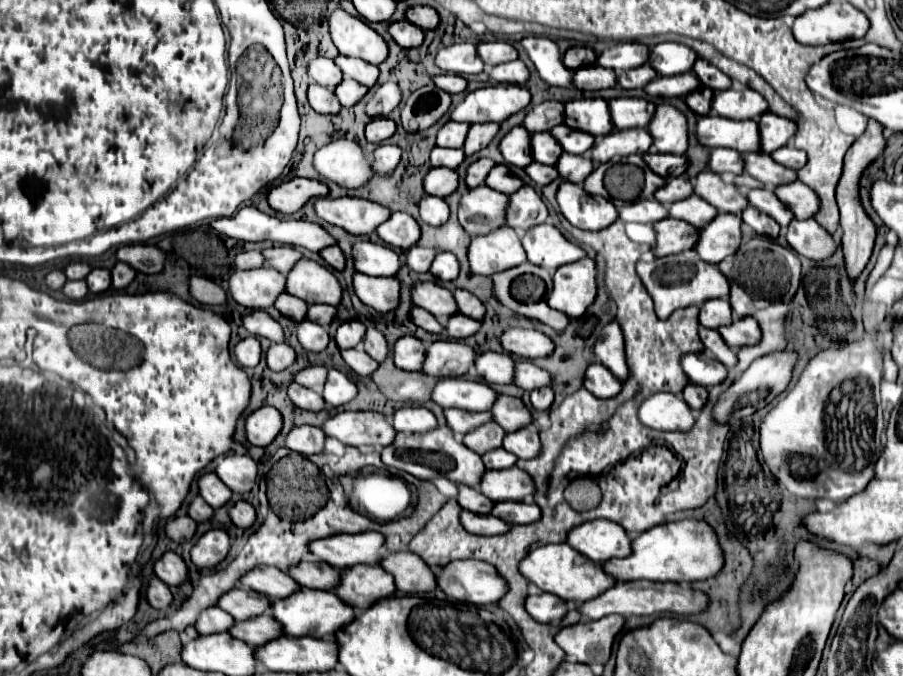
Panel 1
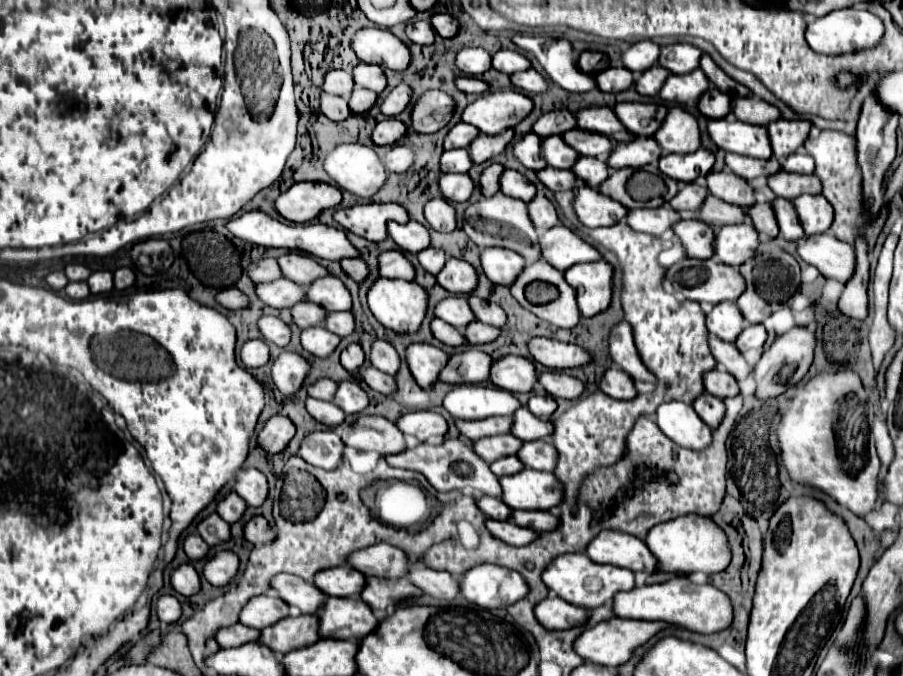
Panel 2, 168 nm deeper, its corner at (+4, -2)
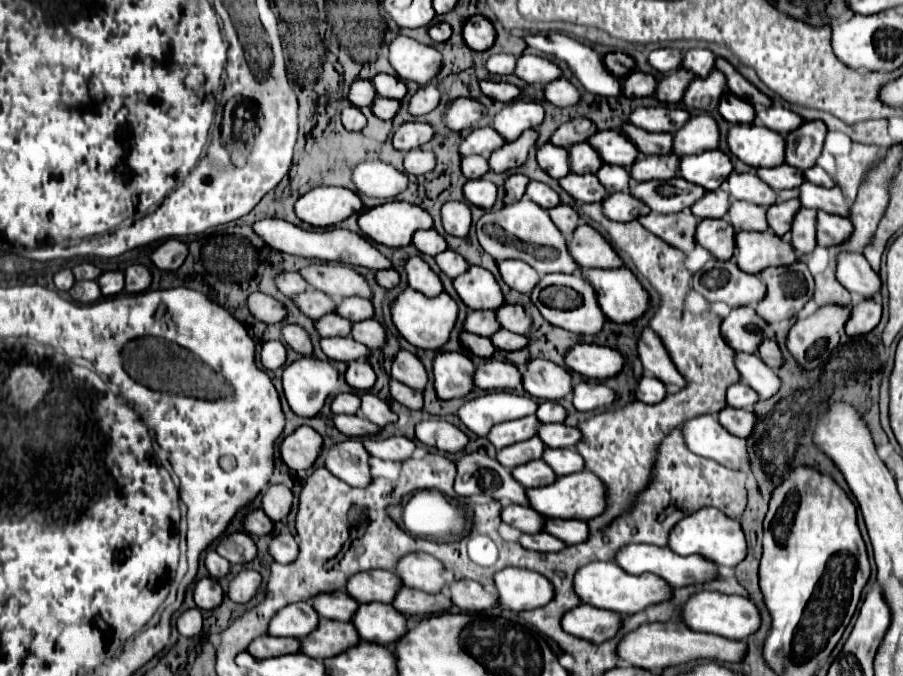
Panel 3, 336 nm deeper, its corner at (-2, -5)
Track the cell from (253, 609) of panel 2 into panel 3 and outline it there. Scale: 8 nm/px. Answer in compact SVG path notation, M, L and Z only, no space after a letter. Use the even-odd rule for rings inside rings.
M295 602L275 614L275 618L269 624L269 634L299 638L313 632L317 624L319 624L319 614L309 602Z

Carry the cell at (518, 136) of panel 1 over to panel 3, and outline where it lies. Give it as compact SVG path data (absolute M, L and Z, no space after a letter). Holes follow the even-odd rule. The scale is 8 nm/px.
M551 142L537 150L539 166L555 180L569 174L569 152L565 148L557 148Z

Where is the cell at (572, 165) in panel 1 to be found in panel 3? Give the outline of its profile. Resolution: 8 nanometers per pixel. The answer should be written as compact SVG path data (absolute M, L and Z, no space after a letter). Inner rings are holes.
M603 164L597 172L599 182L607 188L607 192L623 192L629 188L629 172L621 166L613 166L613 164Z

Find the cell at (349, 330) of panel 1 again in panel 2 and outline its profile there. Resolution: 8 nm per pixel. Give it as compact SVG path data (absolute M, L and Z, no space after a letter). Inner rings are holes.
M351 343L349 347L345 347L341 351L341 365L349 371L349 373L355 373L365 361L365 353L363 349L359 347L359 343Z

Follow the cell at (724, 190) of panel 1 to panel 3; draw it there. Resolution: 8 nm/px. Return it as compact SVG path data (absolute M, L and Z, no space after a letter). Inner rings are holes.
M733 172L727 180L729 194L733 200L745 200L759 206L773 206L777 202L777 194L769 188L757 174L737 174Z

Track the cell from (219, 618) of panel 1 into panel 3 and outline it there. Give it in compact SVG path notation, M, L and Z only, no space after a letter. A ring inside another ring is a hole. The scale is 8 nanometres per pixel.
M261 636L251 642L249 654L255 658L269 658L269 656L283 656L291 652L299 652L299 638L277 638L277 636Z

